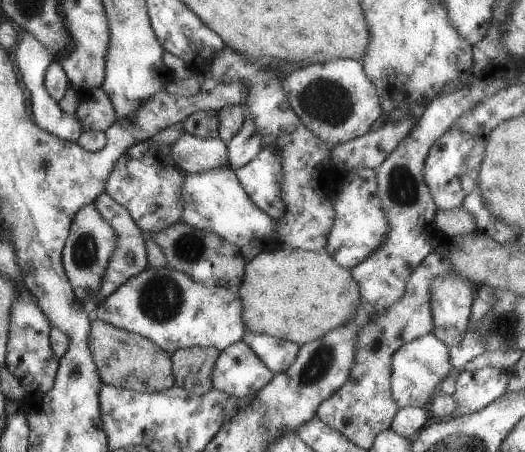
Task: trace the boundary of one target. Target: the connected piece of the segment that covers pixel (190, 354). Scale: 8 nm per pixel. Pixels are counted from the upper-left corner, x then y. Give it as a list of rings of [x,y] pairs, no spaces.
[[[202,346],[175,351],[171,355],[175,385],[196,395],[210,391],[213,388],[213,369],[220,352],[215,347]]]

